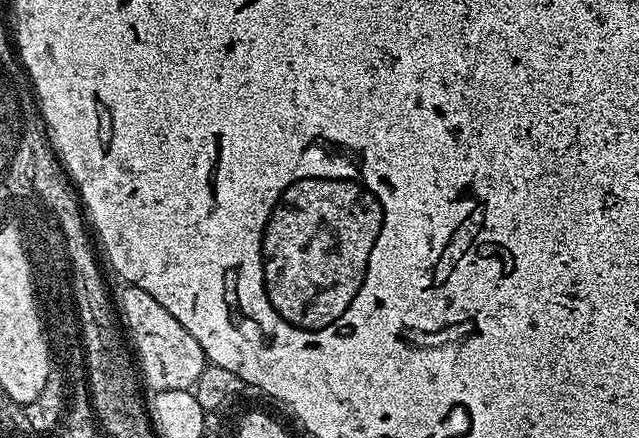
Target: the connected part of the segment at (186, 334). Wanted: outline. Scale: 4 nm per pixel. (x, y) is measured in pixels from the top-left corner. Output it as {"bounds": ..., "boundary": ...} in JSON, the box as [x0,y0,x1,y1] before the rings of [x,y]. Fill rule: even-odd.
{"bounds":[118,284,206,391],"boundary":[[[125,284],[118,297],[118,317],[126,330],[127,340],[134,350],[134,361],[145,386],[152,391],[182,391],[192,389],[198,375],[202,375],[206,358],[198,339],[142,287]]]}

